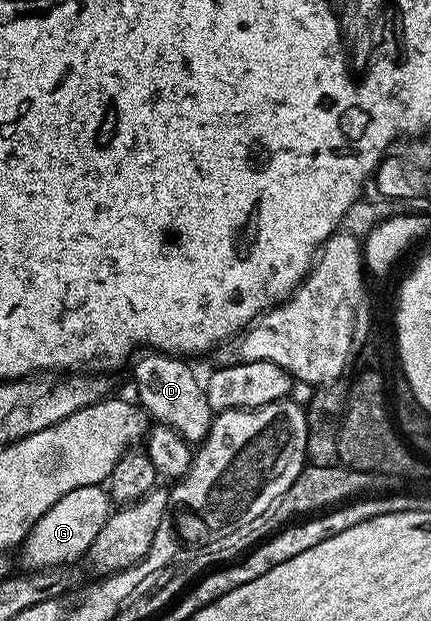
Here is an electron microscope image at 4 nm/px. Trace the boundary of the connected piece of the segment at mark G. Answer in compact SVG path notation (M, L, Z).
M101 484L80 486L76 490L68 490L52 510L48 510L27 532L20 544L22 560L30 570L40 568L56 568L69 565L69 560L78 560L87 555L104 522L108 522L112 511L109 491Z

